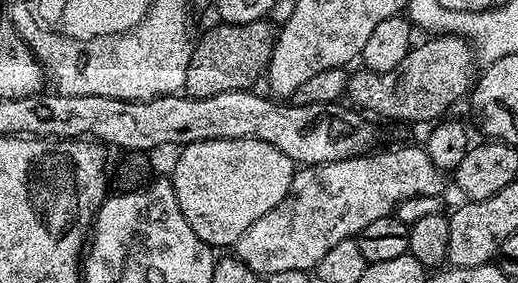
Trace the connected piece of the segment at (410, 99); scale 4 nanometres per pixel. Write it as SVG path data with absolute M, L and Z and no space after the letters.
M456 34L427 37L427 42L411 45L410 50L388 72L358 68L346 80L345 97L351 107L371 115L383 114L400 122L433 123L453 102L469 95L476 81L476 51L464 38Z

